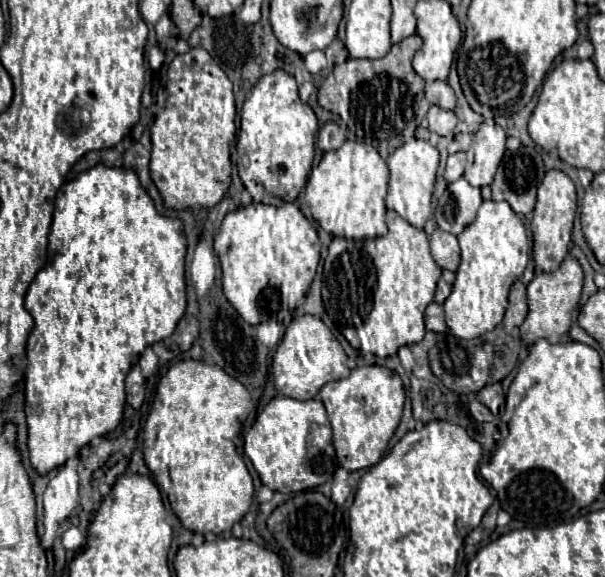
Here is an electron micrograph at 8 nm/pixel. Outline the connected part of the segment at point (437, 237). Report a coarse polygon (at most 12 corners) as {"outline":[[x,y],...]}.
{"outline":[[435,228],[431,256],[443,270],[459,268],[461,252],[453,234]]}

